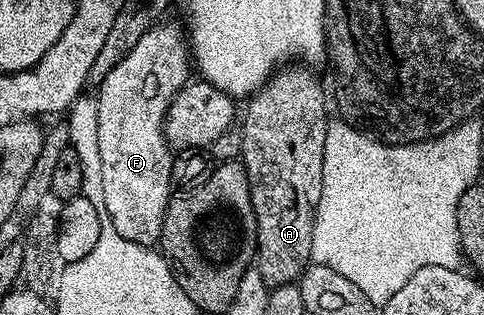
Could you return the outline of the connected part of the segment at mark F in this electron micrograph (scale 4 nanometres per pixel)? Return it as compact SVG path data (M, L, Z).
M156 22L114 66L97 88L99 100L94 104L98 116L105 209L121 237L143 247L158 244L163 232L167 202L173 194L173 149L167 143L163 122L173 97L189 82L187 74L193 71L184 28L165 22Z

